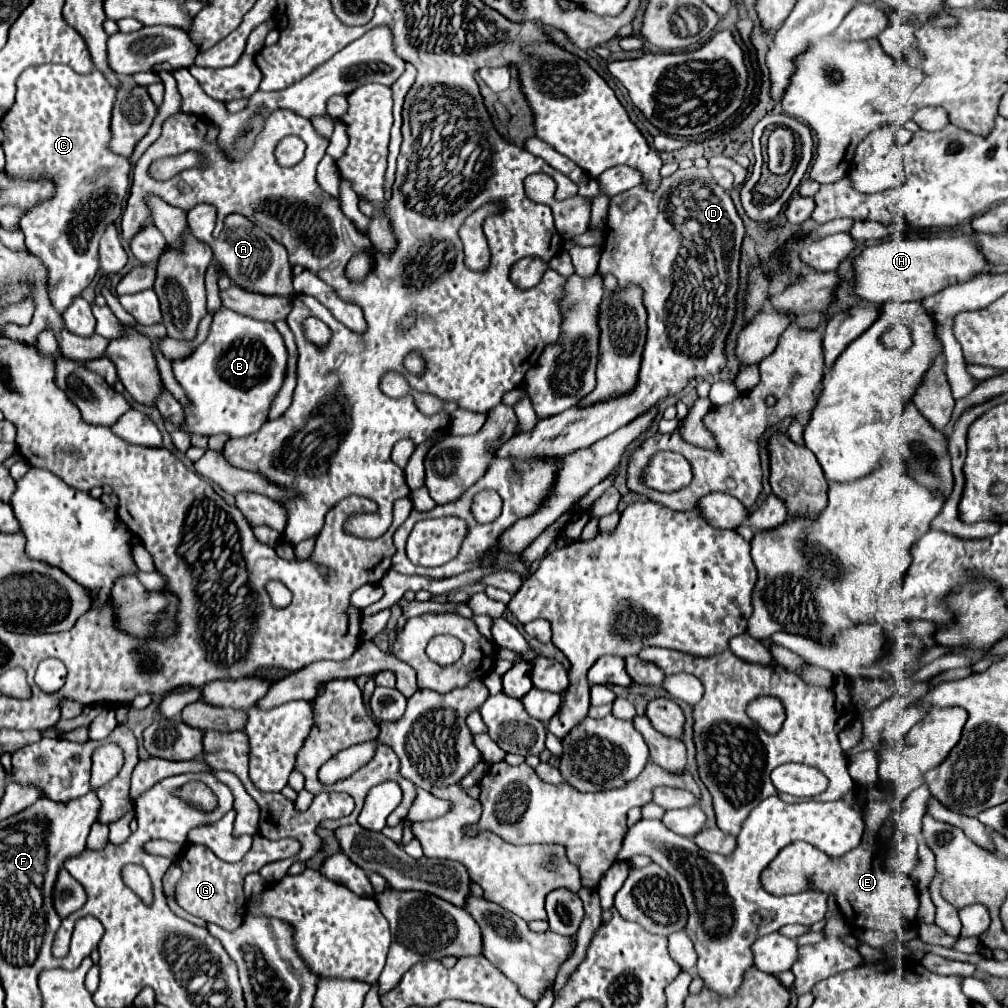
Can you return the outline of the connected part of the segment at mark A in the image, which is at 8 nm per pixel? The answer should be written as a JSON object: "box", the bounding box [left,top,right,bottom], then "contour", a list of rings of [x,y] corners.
{"box":[210,214,294,296],"contour":[[[230,214],[224,222],[224,228],[218,240],[210,242],[214,258],[222,272],[232,278],[236,286],[248,292],[266,294],[266,296],[294,296],[292,288],[292,266],[288,262],[288,252],[282,244],[274,242],[264,230],[254,226],[248,218],[240,214]]]}

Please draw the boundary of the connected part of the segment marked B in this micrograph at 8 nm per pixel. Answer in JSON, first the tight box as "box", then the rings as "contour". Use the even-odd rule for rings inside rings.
{"box":[172,308,288,438],"contour":[[[220,308],[214,314],[208,340],[188,356],[172,364],[176,380],[186,390],[192,406],[184,410],[186,430],[202,436],[228,434],[230,438],[250,436],[268,420],[268,410],[282,388],[288,352],[282,334],[272,322],[260,322],[234,310]]]}

